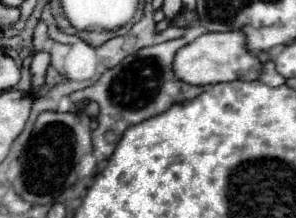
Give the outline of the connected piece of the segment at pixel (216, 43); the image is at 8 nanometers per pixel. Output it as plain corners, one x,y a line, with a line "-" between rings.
208,32
194,42
178,50
174,58
174,74
194,86
206,86
232,80
256,80
262,72
262,62
252,54
252,78
250,78
250,52
246,48
244,32

